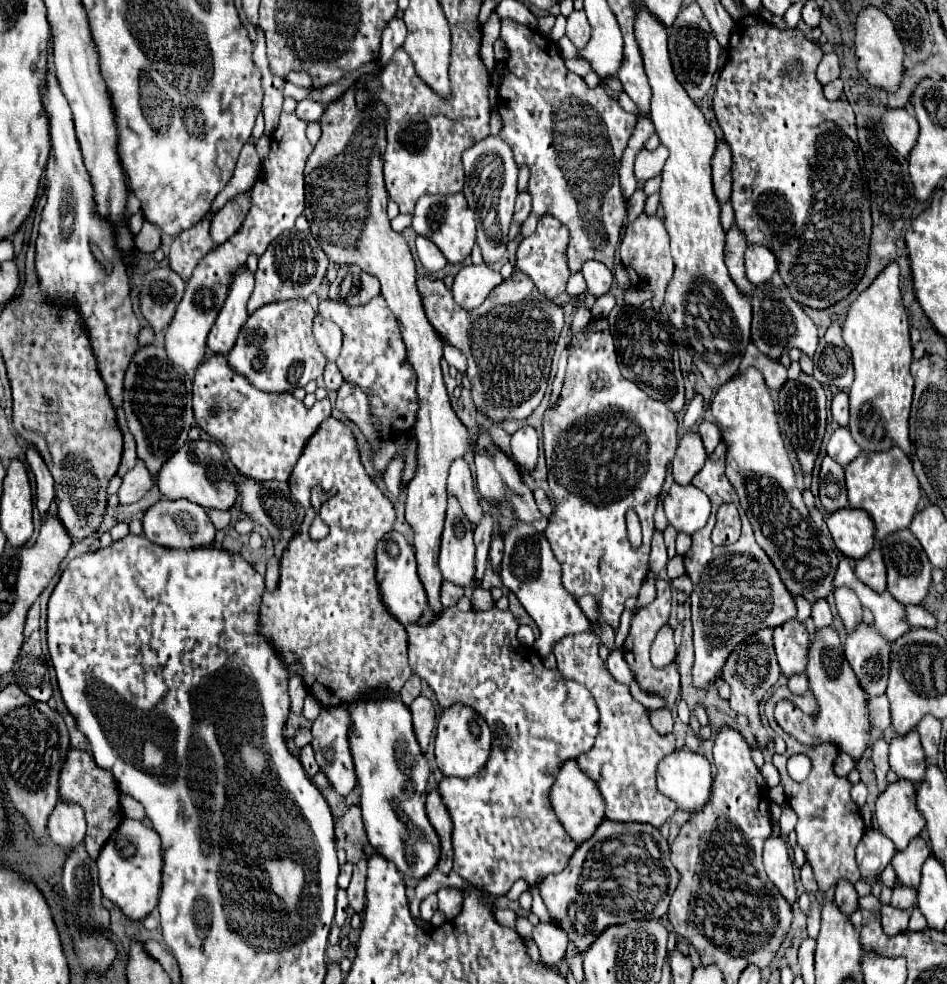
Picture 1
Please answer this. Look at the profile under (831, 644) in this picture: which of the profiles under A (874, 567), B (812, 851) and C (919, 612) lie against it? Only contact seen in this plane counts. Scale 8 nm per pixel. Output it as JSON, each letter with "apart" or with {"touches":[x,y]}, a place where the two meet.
{"A":"apart","B":{"touches":[805,712]},"C":"apart"}

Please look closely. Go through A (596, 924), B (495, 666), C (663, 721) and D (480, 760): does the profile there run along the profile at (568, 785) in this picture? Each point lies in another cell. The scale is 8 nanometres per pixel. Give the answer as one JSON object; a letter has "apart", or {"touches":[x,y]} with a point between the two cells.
{"A":{"touches":[592,832]},"B":{"touches":[553,809]},"C":"apart","D":"apart"}

